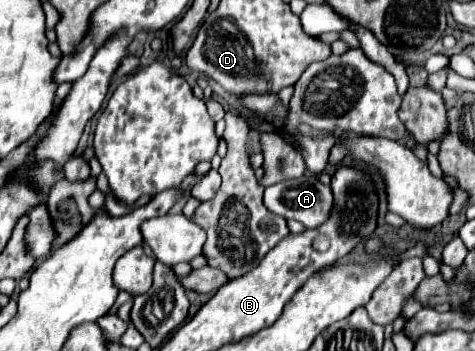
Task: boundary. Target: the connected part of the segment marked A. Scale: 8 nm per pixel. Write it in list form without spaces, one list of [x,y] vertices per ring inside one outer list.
[[[303,175],[267,187],[263,203],[275,215],[295,219],[305,227],[319,227],[329,217],[333,195],[315,175]]]

